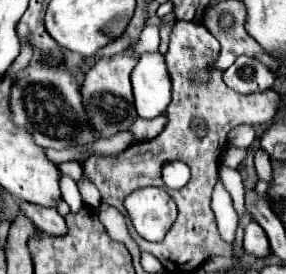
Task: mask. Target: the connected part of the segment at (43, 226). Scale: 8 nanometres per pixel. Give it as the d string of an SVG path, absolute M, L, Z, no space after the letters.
M17 202L19 210L43 232L51 232L51 236L63 236L67 232L63 216L55 208L45 208L45 206L35 206L31 202Z

